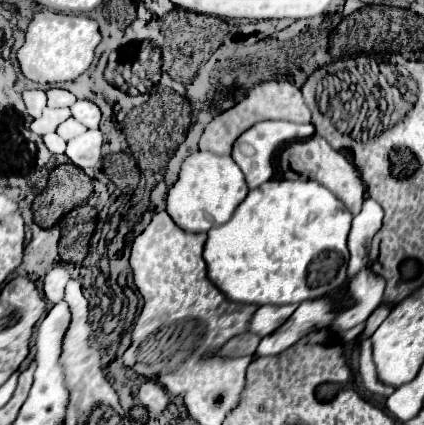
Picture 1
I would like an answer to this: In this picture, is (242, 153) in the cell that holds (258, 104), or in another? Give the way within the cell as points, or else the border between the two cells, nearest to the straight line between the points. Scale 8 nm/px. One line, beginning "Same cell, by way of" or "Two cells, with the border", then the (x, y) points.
Two cells, with the border (231, 155), (234, 142), (248, 128), (251, 128), (258, 122), (285, 120), (295, 123), (311, 123)

